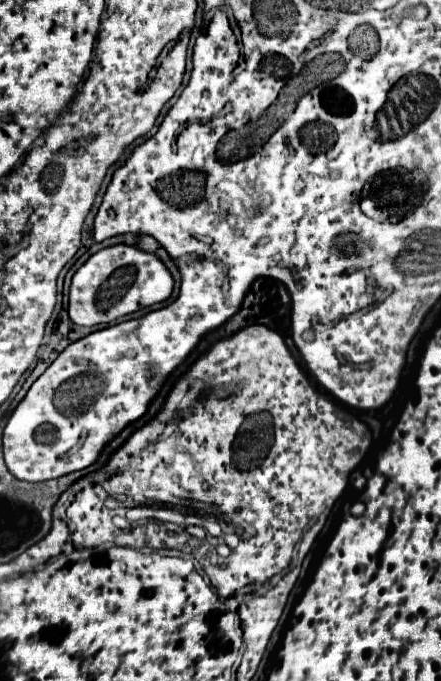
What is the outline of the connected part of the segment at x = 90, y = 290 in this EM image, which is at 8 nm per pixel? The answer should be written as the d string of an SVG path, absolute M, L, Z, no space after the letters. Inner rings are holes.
M123 243L111 245L91 255L87 263L73 275L69 291L69 317L77 325L109 325L119 317L135 313L139 301L139 307L151 307L167 301L173 293L173 285L173 275L155 253L147 253Z

